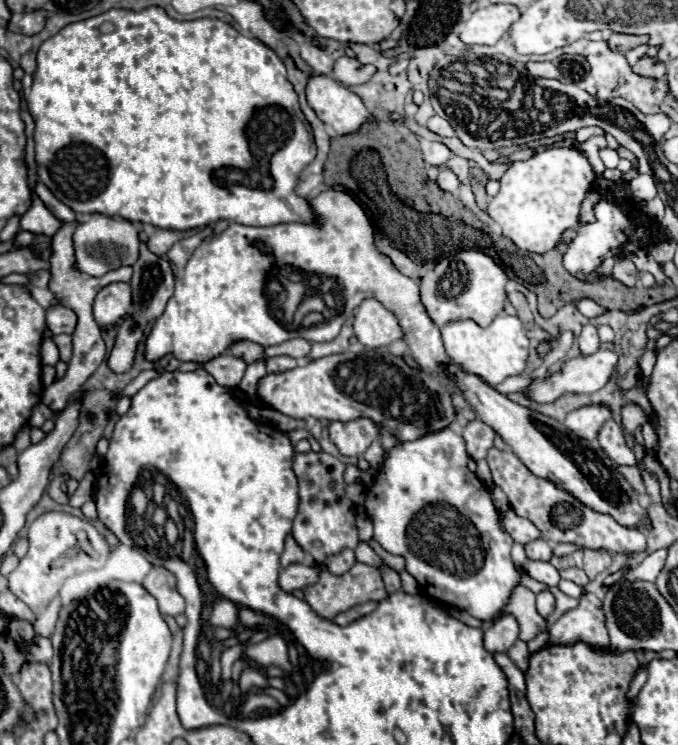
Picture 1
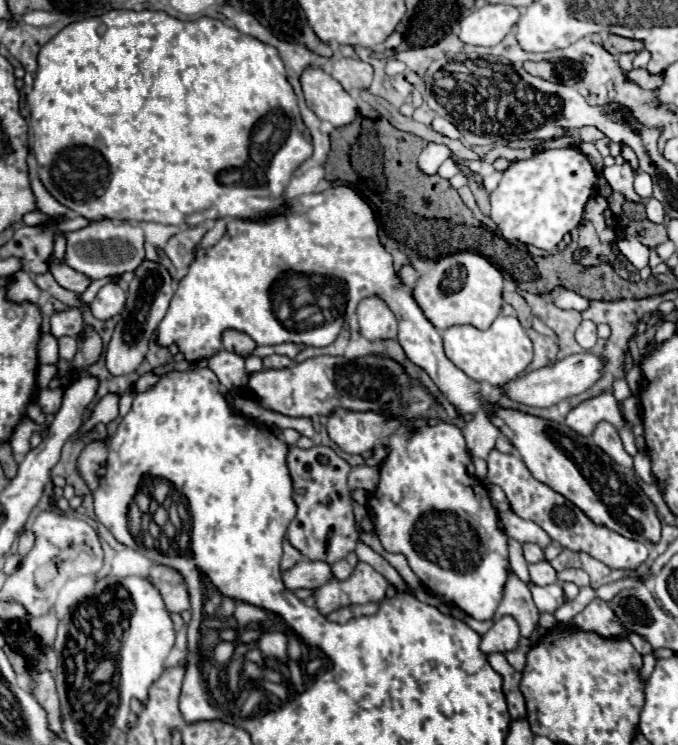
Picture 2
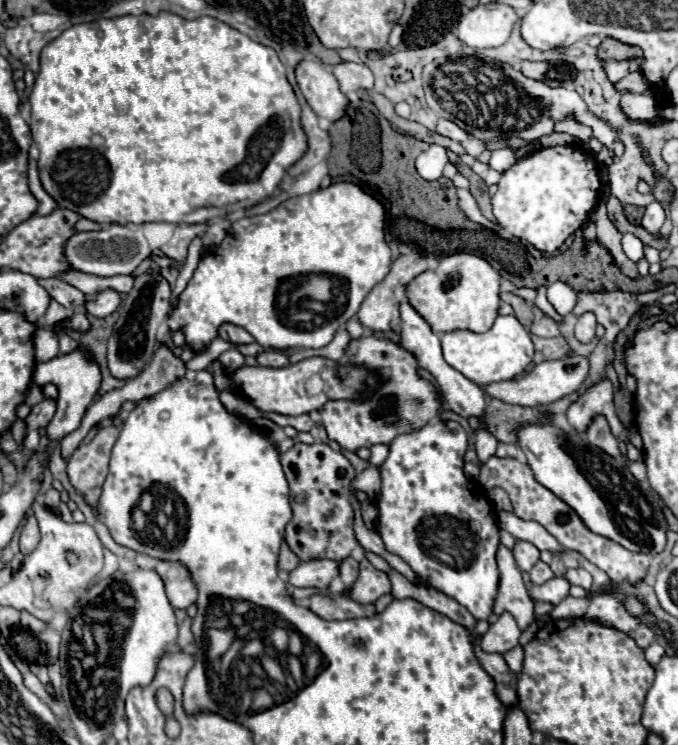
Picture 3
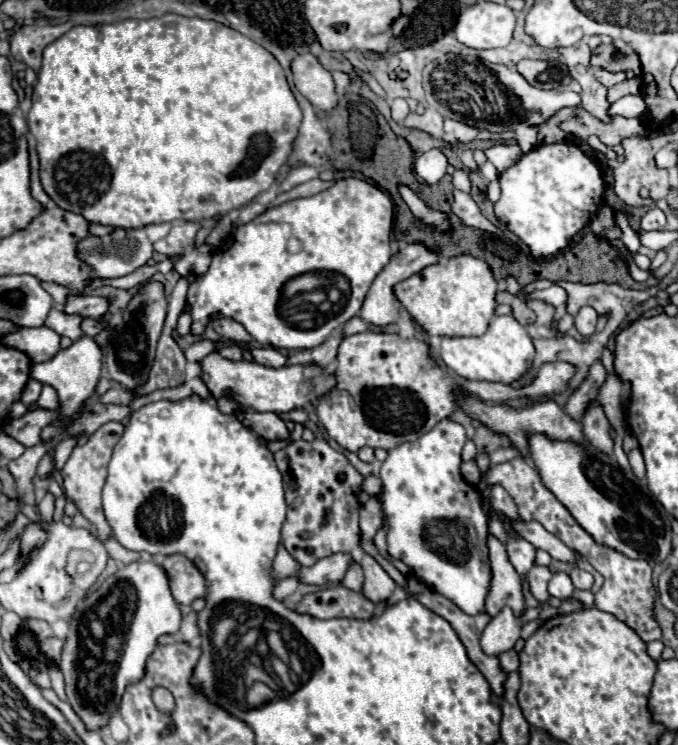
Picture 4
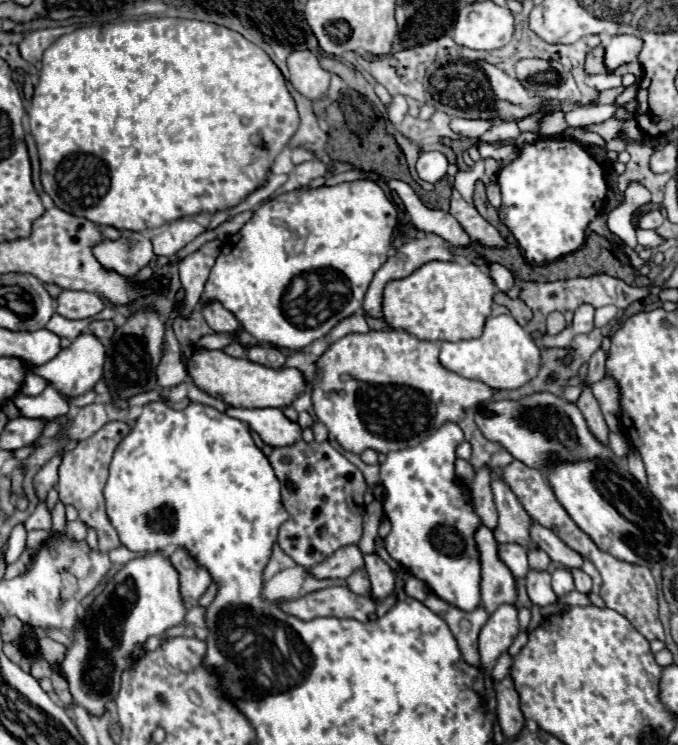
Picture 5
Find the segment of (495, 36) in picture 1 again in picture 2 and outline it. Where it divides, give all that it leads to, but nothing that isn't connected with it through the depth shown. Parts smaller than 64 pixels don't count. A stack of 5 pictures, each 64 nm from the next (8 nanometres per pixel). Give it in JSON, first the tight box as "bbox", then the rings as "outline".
{"bbox":[460,4,520,46],"outline":[[[486,4],[462,20],[460,40],[474,46],[496,46],[518,22],[520,12],[506,4]]]}

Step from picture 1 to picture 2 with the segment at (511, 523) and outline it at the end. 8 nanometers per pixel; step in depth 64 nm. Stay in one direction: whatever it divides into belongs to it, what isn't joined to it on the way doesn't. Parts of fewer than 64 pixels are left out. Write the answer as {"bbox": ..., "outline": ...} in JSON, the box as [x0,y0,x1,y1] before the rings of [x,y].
{"bbox":[500,510,550,546],"outline":[[[512,510],[502,512],[500,514],[500,522],[502,522],[504,532],[508,536],[512,536],[514,540],[518,540],[520,544],[534,542],[534,544],[548,546],[548,542],[550,542],[550,536],[538,524],[534,524],[532,520],[524,520],[524,518],[516,516]]]}

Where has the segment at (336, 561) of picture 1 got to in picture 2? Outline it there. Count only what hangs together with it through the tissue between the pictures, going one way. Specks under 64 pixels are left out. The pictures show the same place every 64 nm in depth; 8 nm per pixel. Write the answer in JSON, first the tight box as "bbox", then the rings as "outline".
{"bbox":[332,552,358,580],"outline":[[[350,552],[346,558],[334,562],[334,564],[332,564],[332,574],[334,574],[334,578],[346,580],[346,578],[352,574],[352,568],[354,568],[356,564],[358,564],[358,560],[356,560],[356,554],[354,554],[354,552]]]}

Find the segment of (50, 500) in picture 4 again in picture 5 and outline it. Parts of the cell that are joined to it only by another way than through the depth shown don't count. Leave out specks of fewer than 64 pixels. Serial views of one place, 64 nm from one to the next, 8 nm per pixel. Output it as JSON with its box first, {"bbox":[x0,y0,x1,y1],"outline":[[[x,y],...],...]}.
{"bbox":[26,500,52,530],"outline":[[[42,500],[36,510],[32,512],[32,516],[26,520],[26,528],[28,530],[34,530],[34,528],[52,528],[52,520],[50,520],[50,512],[48,512],[48,506],[46,506],[46,500]]]}

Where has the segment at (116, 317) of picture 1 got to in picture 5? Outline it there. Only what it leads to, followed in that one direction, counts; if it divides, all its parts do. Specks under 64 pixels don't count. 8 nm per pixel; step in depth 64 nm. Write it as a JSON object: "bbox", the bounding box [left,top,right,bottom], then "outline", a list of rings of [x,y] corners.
{"bbox":[58,290,104,318],"outline":[[[64,290],[58,296],[58,314],[64,318],[92,318],[104,310],[104,300],[92,292]]]}

